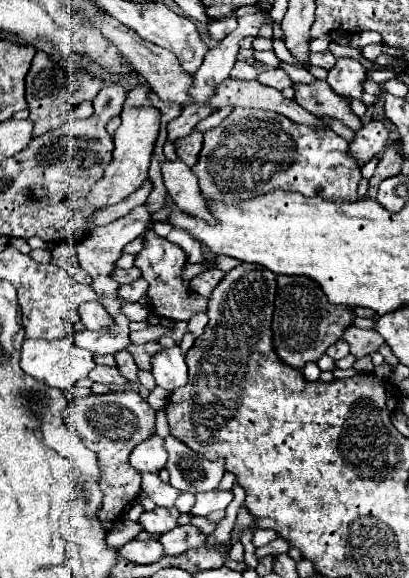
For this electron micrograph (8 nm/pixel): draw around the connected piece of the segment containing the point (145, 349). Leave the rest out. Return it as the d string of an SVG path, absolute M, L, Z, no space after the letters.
M148 341L148 343L142 343L142 345L136 345L136 343L130 343L126 347L126 351L134 357L136 365L140 369L146 369L150 371L150 355L154 355L154 351L158 351L158 341Z

